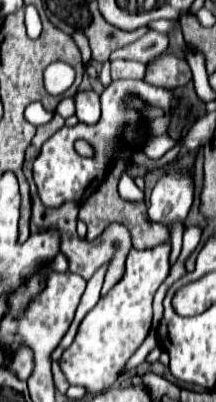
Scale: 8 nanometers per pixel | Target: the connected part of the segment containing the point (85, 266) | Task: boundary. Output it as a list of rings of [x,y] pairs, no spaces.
[[[120,225],[108,227],[106,233],[102,233],[102,237],[98,237],[94,241],[80,239],[76,235],[76,231],[66,231],[66,233],[60,235],[60,251],[68,257],[68,263],[70,263],[70,271],[72,273],[78,273],[84,279],[90,279],[96,273],[96,269],[100,269],[102,265],[106,267],[106,279],[104,279],[102,293],[106,293],[124,275],[124,261],[126,261],[126,255],[128,255],[130,249],[132,249],[130,233],[128,233],[126,227],[120,227]]]

